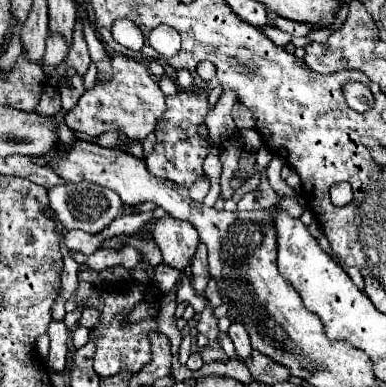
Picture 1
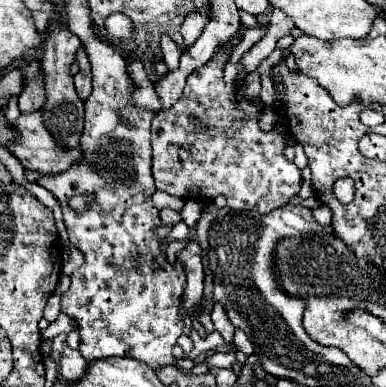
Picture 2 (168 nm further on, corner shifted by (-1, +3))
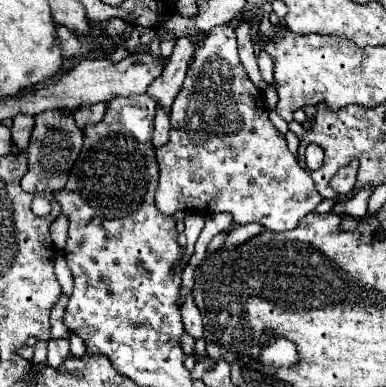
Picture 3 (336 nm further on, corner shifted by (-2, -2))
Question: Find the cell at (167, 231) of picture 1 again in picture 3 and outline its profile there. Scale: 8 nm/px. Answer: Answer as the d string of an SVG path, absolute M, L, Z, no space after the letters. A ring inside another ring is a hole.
M191 295L187 297L187 301L181 307L181 319L183 319L183 327L185 331L195 337L201 339L203 337L203 323L201 323L201 313L197 311L197 307L193 307L193 299Z

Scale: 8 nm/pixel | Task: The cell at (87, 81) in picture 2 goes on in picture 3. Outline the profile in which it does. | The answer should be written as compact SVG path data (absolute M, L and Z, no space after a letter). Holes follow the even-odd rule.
M97 103L97 105L89 105L89 107L83 107L83 109L77 109L73 113L73 117L75 117L77 125L81 129L85 129L85 125L99 123L103 119L103 115L105 115L105 109L107 109L105 103Z

